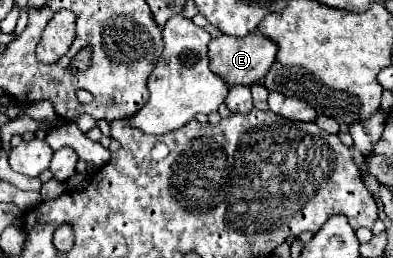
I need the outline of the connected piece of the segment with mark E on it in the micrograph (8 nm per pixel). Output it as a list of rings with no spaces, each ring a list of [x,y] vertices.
[[[258,31],[252,35],[246,35],[244,39],[238,39],[232,35],[220,35],[210,41],[208,53],[212,61],[212,71],[220,73],[230,85],[236,85],[236,83],[252,85],[260,81],[276,61],[276,43],[272,43],[272,39],[268,39],[266,35],[260,35]]]

